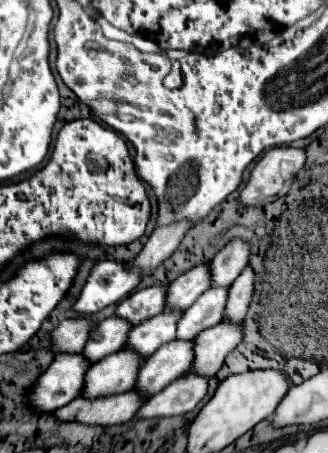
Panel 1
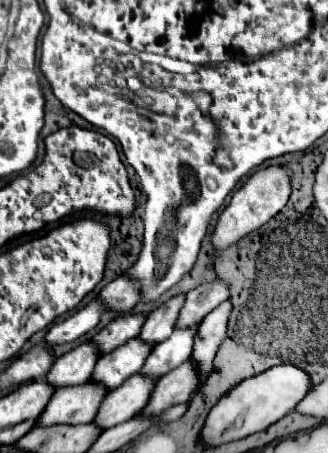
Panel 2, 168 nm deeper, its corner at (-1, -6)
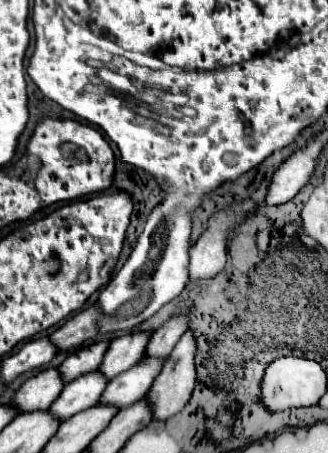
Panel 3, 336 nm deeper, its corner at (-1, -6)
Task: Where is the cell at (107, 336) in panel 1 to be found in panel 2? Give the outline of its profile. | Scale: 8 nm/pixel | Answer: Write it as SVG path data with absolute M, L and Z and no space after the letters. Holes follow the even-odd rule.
M84 342L78 348L70 350L68 354L60 356L50 374L46 376L46 380L52 386L74 386L74 384L84 384L86 380L90 380L90 372L94 372L94 366L98 362L100 354L98 350L94 350L94 342Z

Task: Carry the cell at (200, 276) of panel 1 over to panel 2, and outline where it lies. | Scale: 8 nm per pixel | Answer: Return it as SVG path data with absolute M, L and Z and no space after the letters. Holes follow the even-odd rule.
M178 294L170 300L166 300L164 304L158 306L158 310L150 312L148 320L142 326L140 338L150 342L150 344L158 344L166 338L170 338L172 330L174 330L174 322L178 322L178 310L182 310L182 302L186 302L186 294Z

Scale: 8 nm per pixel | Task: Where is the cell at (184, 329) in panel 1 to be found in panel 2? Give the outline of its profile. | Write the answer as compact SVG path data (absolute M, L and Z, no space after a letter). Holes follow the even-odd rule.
M188 326L186 330L174 330L174 334L160 342L158 346L154 346L152 354L148 356L144 368L140 370L140 374L148 374L154 378L160 378L164 374L168 374L170 370L174 370L176 366L180 366L184 360L190 358L190 350L192 350L192 342L194 342L194 334L198 334L198 326Z

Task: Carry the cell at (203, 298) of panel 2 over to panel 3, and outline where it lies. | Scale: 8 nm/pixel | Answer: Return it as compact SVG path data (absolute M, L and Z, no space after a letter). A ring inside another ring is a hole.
M184 316L170 318L162 328L158 328L150 336L144 358L166 358L184 332L186 332L186 318Z

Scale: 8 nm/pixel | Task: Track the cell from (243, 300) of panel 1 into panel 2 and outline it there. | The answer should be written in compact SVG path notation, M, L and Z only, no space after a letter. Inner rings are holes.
M226 300L218 308L214 308L200 324L200 332L194 340L194 352L192 358L200 364L200 372L206 376L212 370L214 354L220 348L220 342L226 338L228 330L228 318L230 318L232 302Z

